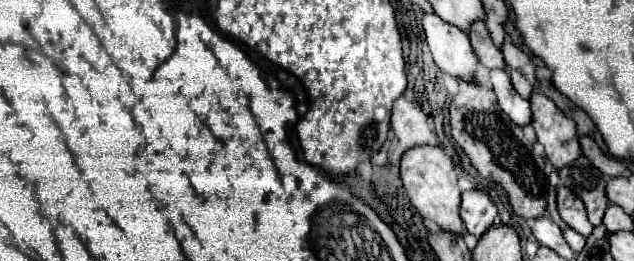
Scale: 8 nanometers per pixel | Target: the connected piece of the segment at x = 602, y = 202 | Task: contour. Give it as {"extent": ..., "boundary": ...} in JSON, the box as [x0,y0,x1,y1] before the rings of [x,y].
{"extent":[560,156,610,226],"boundary":[[[580,156],[570,166],[564,166],[560,170],[560,182],[564,186],[570,186],[570,190],[574,190],[574,194],[584,200],[590,222],[598,226],[610,204],[606,196],[606,176],[596,166],[592,166],[586,156]]]}

